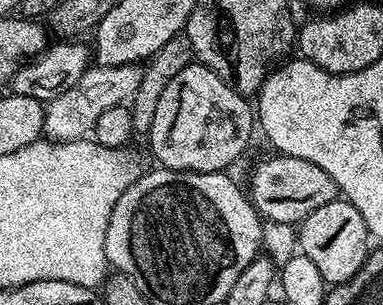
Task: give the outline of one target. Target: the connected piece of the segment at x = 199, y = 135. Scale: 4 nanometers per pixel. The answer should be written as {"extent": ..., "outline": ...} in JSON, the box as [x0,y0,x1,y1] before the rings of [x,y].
{"extent":[149,61,257,173],"outline":[[[192,61],[187,67],[181,69],[165,86],[157,101],[157,111],[153,116],[149,138],[151,138],[151,151],[160,168],[168,171],[200,171],[213,173],[226,172],[243,155],[243,150],[251,143],[251,134],[257,131],[257,115],[249,104],[248,96],[238,95],[233,88],[225,85],[213,69],[204,67],[198,61]]]}

